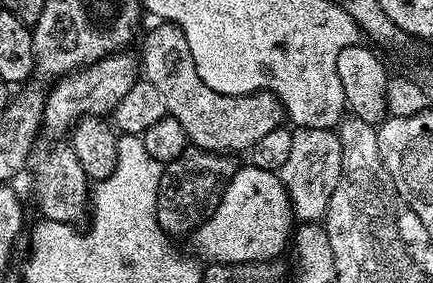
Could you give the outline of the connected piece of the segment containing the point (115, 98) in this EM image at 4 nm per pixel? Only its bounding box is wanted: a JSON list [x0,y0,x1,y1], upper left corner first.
[42,53,140,136]

